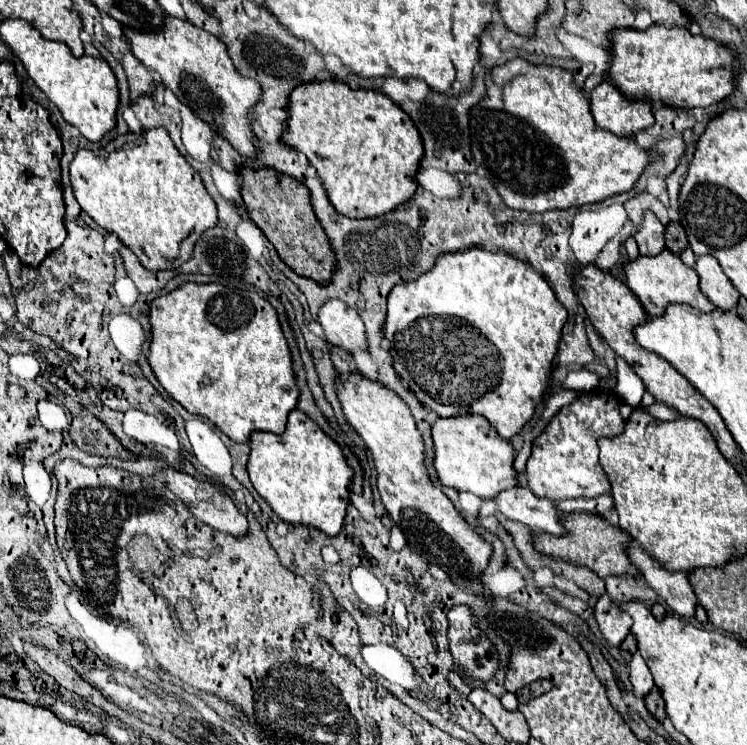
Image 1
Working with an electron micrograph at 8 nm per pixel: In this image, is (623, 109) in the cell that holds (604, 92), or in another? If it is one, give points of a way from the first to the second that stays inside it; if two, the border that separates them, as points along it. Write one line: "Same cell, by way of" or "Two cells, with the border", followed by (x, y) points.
Same cell, by way of (595, 102)

